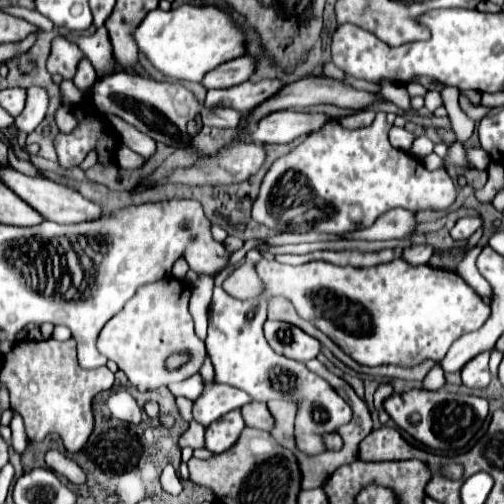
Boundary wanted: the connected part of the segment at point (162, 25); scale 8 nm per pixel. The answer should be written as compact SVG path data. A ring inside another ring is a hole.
M181 5L171 11L153 9L133 31L133 39L139 51L157 71L177 81L201 81L207 71L245 53L243 33L237 29L227 13L211 5Z

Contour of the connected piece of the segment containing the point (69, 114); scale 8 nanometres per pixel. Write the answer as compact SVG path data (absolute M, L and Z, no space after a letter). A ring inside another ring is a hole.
M63 105L63 107L57 111L55 121L57 121L57 125L59 125L59 131L61 131L61 133L71 133L71 131L77 127L75 113L73 113L73 109L69 109L67 105Z

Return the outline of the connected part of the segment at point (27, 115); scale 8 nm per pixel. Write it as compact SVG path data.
M29 87L27 89L27 105L23 109L23 113L19 117L15 117L15 125L25 131L31 133L47 115L49 109L49 93L43 87Z

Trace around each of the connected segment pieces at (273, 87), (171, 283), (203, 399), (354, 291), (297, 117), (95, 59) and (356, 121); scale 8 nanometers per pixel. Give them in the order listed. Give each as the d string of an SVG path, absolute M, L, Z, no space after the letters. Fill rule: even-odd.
M243 81L231 89L211 89L205 97L205 107L233 107L237 111L251 111L255 103L263 103L269 95L275 95L283 87L281 81Z
M169 277L161 279L155 285L139 287L137 295L123 307L119 315L109 319L99 333L97 347L107 357L113 359L119 369L127 375L129 383L137 387L137 391L155 391L159 387L167 387L171 383L183 381L195 373L199 373L205 361L205 343L195 335L193 317L187 309L189 303L189 287L183 281ZM177 353L187 353L189 361L179 369L167 369L167 359Z
M211 383L211 385L205 385L203 395L195 401L193 417L203 427L209 427L213 421L223 417L225 413L239 409L251 401L253 401L251 395L247 395L245 391L239 391L231 385Z
M401 257L365 269L337 267L327 261L311 261L293 267L263 259L257 269L271 293L287 295L297 307L297 313L305 313L305 319L317 323L317 329L331 329L331 333L339 337L336 344L359 364L369 367L417 367L423 361L437 363L443 359L455 339L479 329L491 315L489 305L483 303L481 295L459 273L435 269L431 265L409 265Z
M275 111L263 117L251 133L253 143L291 143L293 139L313 133L323 127L327 121L325 115L319 113L297 113L297 111Z
M99 27L93 35L65 35L65 39L69 39L71 43L75 43L93 63L97 76L101 77L106 74L112 74L117 71L117 61L113 59L113 47L109 41L109 35L105 31L105 27Z
M363 109L351 115L341 117L341 125L345 125L347 129L359 129L359 127L369 127L375 119L375 111L373 109Z

